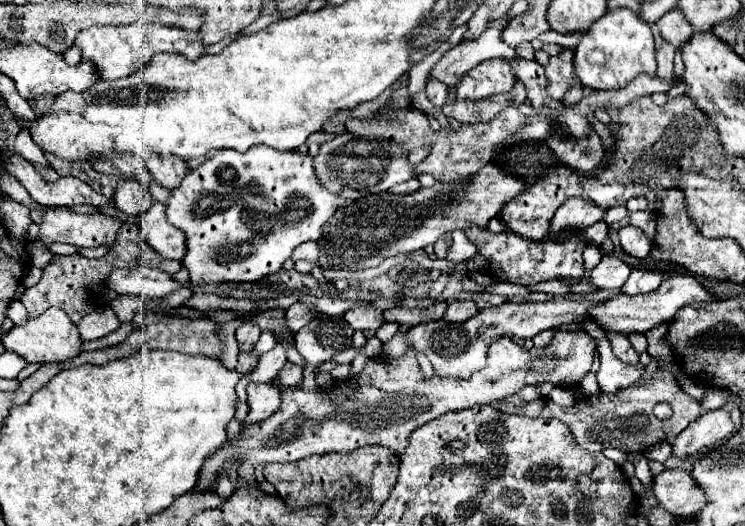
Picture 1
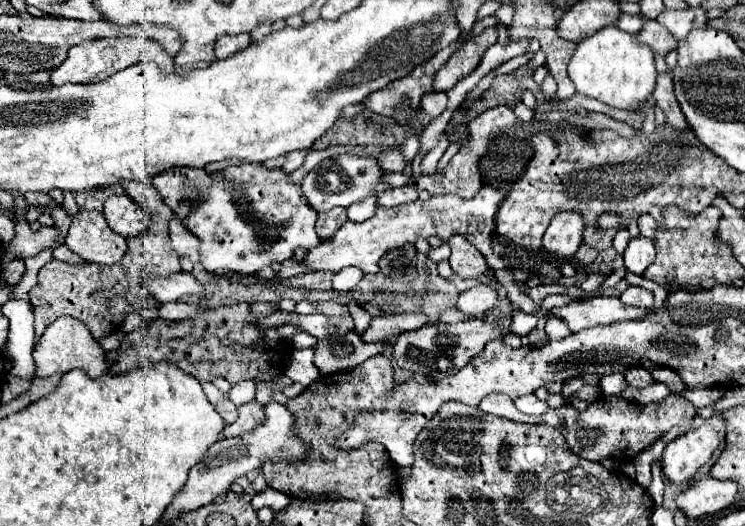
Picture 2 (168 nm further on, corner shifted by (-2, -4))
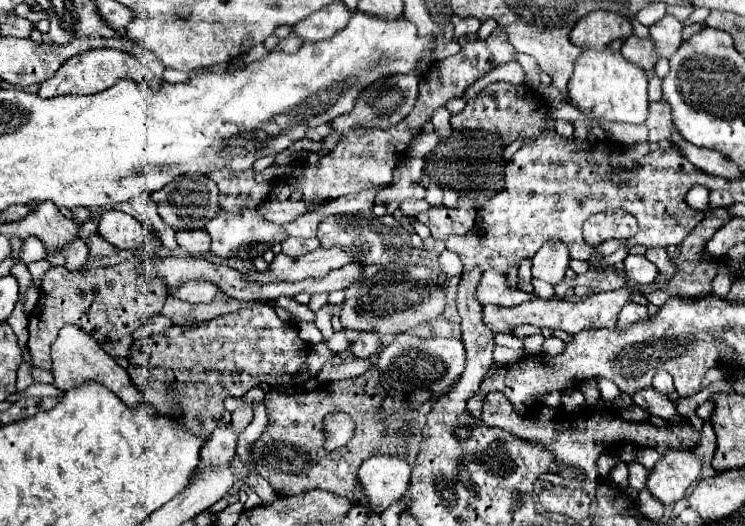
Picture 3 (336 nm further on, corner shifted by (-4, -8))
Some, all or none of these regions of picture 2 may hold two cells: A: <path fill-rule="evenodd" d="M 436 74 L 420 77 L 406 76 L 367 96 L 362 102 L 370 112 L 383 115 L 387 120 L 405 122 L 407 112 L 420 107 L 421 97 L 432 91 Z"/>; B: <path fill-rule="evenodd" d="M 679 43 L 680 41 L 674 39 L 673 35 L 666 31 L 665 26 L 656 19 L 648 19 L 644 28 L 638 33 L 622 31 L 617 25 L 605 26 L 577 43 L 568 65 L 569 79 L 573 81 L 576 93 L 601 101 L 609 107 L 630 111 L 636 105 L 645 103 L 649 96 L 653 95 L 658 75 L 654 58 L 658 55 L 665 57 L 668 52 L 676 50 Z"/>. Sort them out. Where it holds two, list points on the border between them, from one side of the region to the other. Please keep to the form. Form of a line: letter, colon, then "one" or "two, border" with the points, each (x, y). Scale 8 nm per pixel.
A: one
B: two, border (638, 33), (637, 37), (656, 55)

